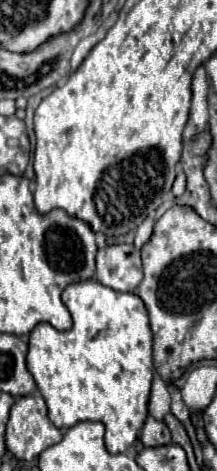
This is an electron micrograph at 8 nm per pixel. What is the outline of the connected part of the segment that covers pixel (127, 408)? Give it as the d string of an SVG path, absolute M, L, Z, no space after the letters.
M95 279L69 285L61 297L73 317L73 327L69 331L49 331L47 323L37 325L29 335L27 369L33 375L37 389L47 403L49 419L57 429L67 431L81 421L101 421L107 427L107 451L111 455L125 453L137 441L139 431L149 415L149 395L153 381L153 335L149 327L149 315L139 295L119 293Z

